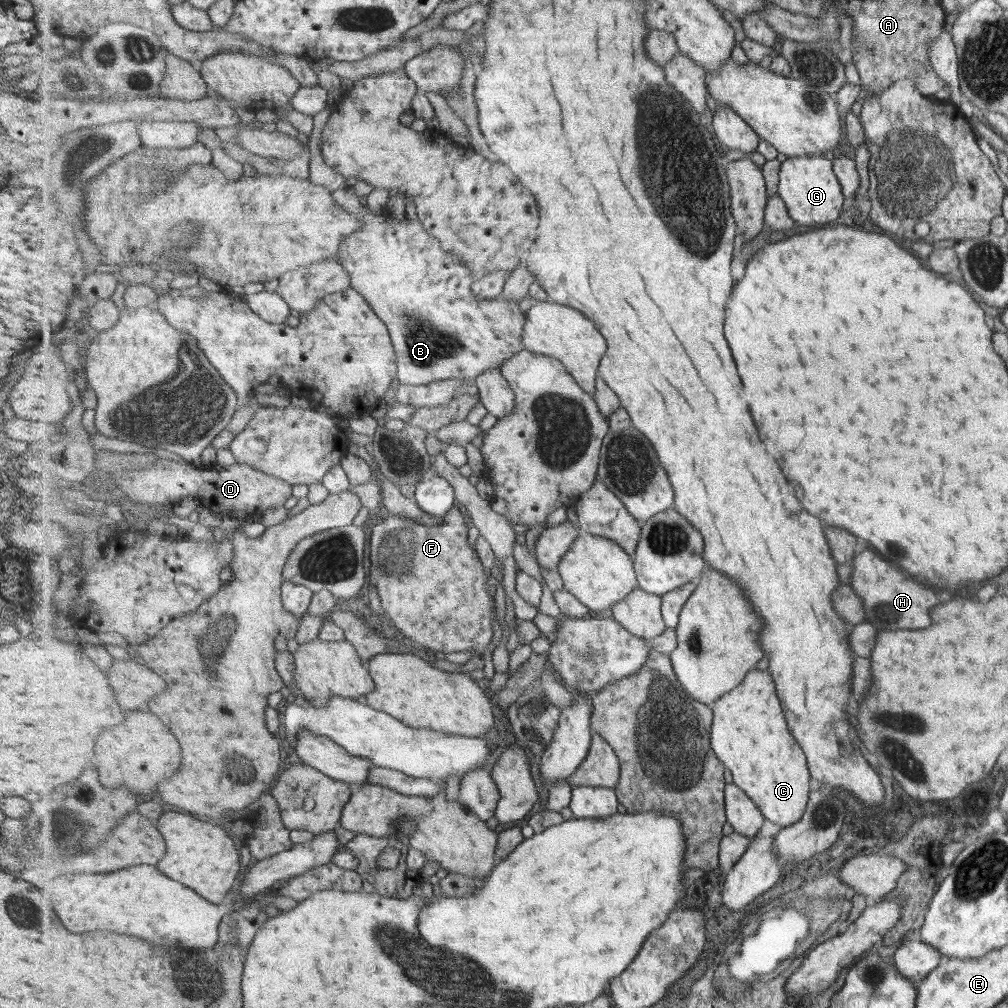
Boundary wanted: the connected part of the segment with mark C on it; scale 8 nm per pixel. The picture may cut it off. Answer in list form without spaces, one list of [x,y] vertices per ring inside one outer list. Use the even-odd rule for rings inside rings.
[[[753,669],[743,683],[711,704],[715,712],[711,744],[727,770],[733,772],[733,782],[759,806],[769,827],[776,830],[798,823],[805,815],[812,773],[801,746],[787,726],[775,684],[769,670]]]

